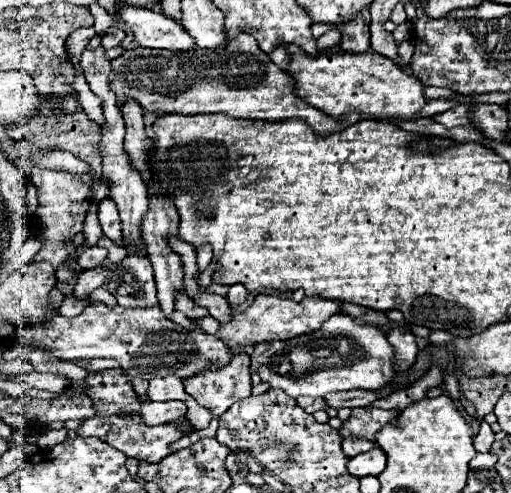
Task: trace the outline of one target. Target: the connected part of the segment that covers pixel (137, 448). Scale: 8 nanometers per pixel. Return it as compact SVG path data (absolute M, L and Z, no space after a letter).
M107 369L107 371L101 371L101 373L87 377L85 381L89 385L85 393L93 401L95 417L91 421L81 421L81 425L77 429L79 437L97 437L103 443L125 453L125 457L135 457L139 461L149 461L149 463L157 463L171 453L169 445L173 441L181 439L179 429L175 429L169 423L157 425L157 427L147 427L145 423L141 423L139 417L119 417L117 415L119 409L123 409L123 407L141 407L141 403L137 401L137 395L135 395L133 387L129 385L123 369Z

